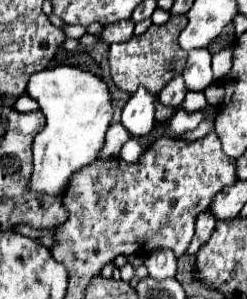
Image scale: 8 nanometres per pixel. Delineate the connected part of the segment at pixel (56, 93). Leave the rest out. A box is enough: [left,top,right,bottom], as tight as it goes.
[26,65,112,195]

